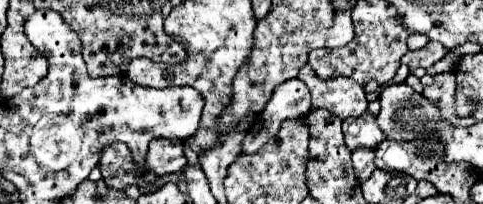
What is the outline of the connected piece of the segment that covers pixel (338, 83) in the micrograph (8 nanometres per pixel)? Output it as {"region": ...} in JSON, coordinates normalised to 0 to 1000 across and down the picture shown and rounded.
{"region":[[[640,319],[623,328],[619,387],[640,426],[648,475],[648,525],[677,534],[702,583],[743,574],[760,544],[756,446],[727,387],[702,377],[702,387],[669,397],[652,368],[652,348],[644,348]]]}

